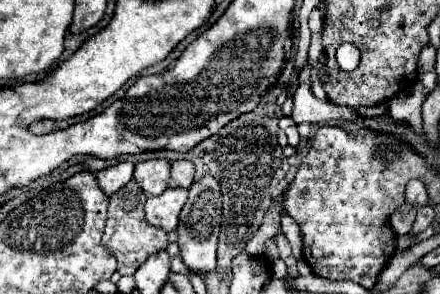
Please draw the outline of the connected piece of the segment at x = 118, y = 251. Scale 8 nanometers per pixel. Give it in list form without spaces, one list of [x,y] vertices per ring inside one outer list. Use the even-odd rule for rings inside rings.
[[[129,181],[125,187],[121,187],[117,193],[113,193],[109,197],[109,217],[107,217],[107,225],[105,225],[105,233],[103,233],[103,247],[107,247],[117,257],[117,271],[121,275],[133,275],[137,271],[137,267],[149,255],[153,255],[169,245],[167,233],[163,229],[157,229],[147,223],[145,213],[143,213],[145,201],[147,201],[147,197],[135,181]]]

